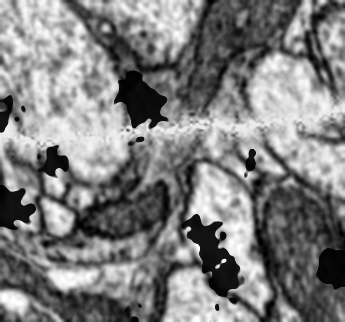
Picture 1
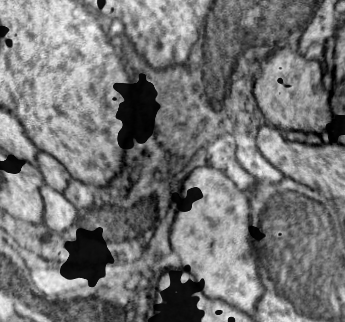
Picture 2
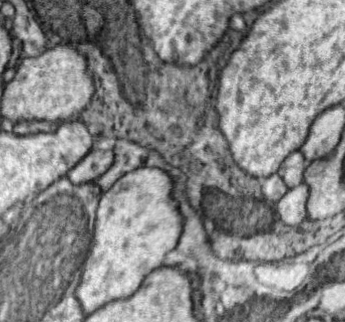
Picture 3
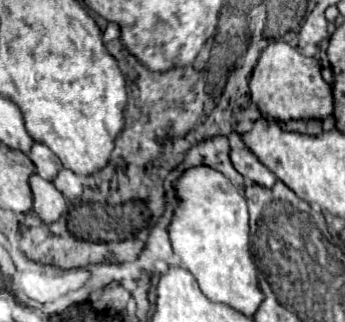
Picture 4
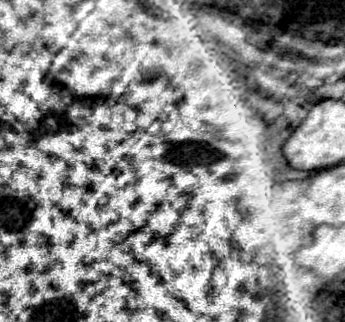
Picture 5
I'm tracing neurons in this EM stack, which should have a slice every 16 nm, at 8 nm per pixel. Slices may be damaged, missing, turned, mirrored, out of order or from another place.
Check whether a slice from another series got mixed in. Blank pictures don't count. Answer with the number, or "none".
5

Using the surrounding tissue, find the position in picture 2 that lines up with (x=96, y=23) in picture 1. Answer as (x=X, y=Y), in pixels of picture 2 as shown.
(x=108, y=22)

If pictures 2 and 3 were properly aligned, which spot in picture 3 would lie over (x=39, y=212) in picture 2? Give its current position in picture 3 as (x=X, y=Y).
(x=309, y=211)

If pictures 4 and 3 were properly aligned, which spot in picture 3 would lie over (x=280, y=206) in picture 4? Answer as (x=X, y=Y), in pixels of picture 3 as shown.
(x=65, y=199)

